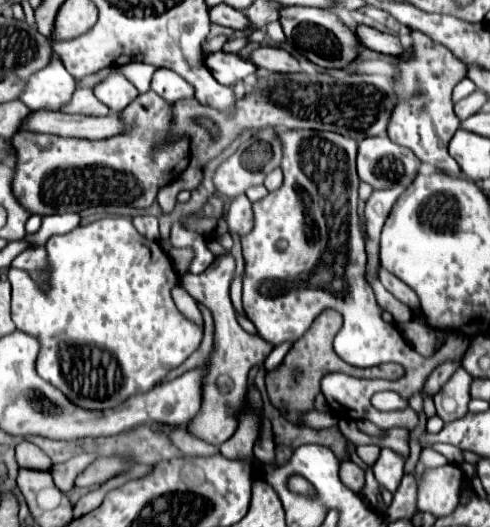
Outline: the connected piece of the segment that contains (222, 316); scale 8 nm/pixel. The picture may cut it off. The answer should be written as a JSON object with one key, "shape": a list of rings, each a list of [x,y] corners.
{"shape":[[[221,254],[213,260],[213,264],[199,276],[185,274],[181,276],[183,288],[203,306],[207,306],[215,320],[215,348],[207,360],[205,376],[203,376],[203,402],[197,416],[187,424],[187,432],[207,444],[219,446],[229,440],[237,428],[237,416],[243,410],[245,394],[247,394],[247,372],[253,364],[265,362],[273,346],[259,336],[247,334],[235,320],[235,310],[229,300],[229,284],[235,274],[235,260],[231,254]]]}

